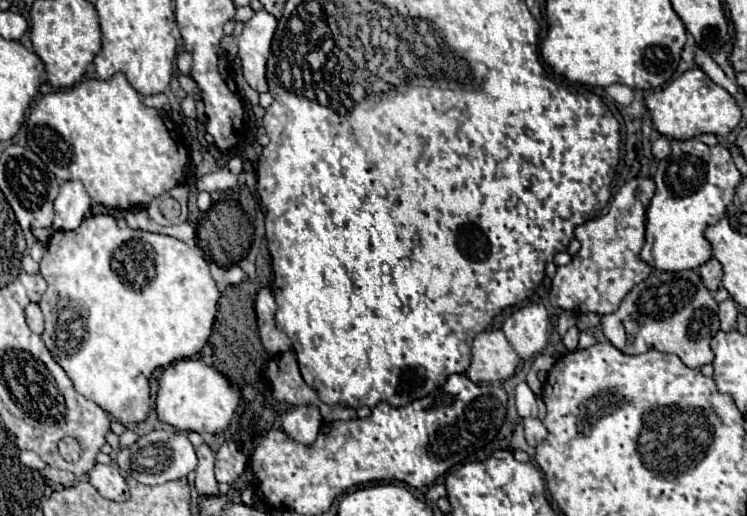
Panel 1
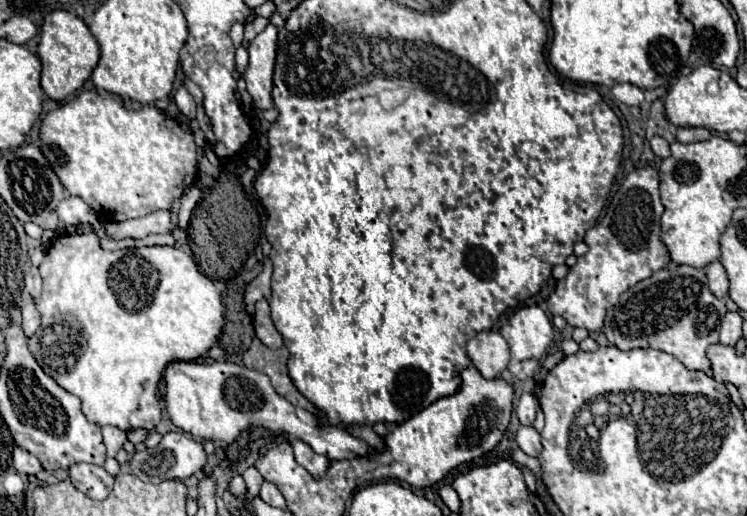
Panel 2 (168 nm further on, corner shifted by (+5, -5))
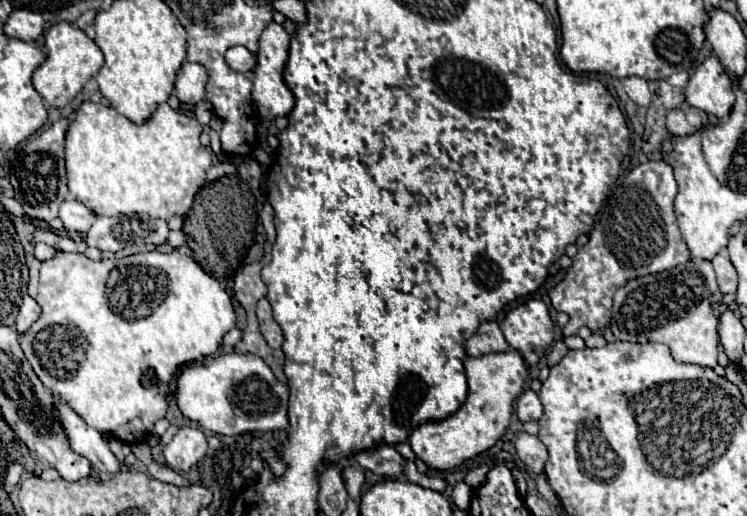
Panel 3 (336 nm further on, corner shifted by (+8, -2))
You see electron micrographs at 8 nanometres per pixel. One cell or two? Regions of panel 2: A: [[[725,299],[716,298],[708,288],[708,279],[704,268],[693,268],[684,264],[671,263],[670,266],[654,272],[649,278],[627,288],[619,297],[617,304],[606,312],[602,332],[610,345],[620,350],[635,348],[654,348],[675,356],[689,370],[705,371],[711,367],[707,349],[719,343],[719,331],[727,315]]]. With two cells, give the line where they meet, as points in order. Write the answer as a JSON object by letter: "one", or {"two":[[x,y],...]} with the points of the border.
{"A":"one"}

